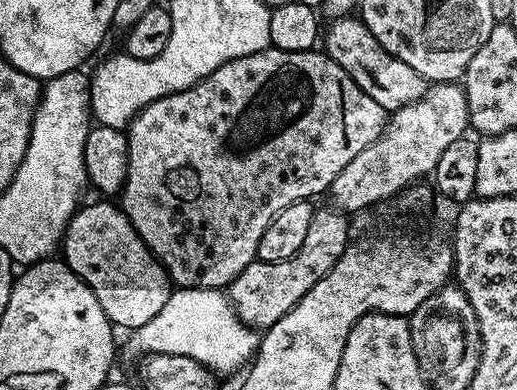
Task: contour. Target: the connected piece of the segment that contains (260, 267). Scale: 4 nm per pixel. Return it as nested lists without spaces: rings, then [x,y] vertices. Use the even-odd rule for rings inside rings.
[[[315,208],[304,247],[300,247],[292,259],[284,259],[280,263],[255,259],[248,263],[248,267],[244,267],[244,271],[240,271],[240,275],[236,275],[228,287],[230,305],[242,322],[255,331],[265,331],[276,323],[276,319],[284,319],[287,311],[300,303],[300,299],[304,299],[304,295],[308,295],[308,291],[312,291],[312,287],[316,287],[316,283],[320,283],[320,279],[324,279],[324,275],[336,267],[340,255],[344,255],[346,246],[352,241],[350,221],[351,218],[341,209]]]

